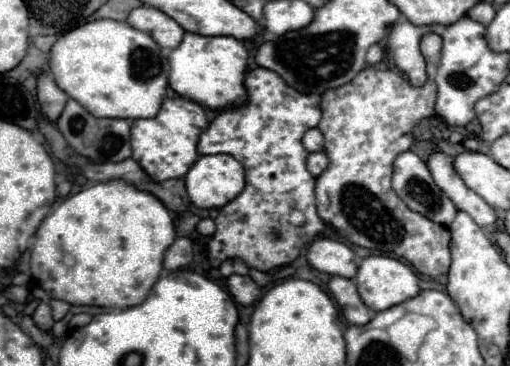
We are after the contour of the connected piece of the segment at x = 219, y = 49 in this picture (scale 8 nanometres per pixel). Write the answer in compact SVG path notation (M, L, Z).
M187 32L183 42L171 52L169 56L169 86L183 98L193 100L197 104L203 104L211 110L227 110L227 108L235 108L235 106L243 106L247 104L247 88L243 86L245 82L245 72L247 72L247 48L243 46L243 42L231 38L231 36L199 36L199 34L191 34Z

